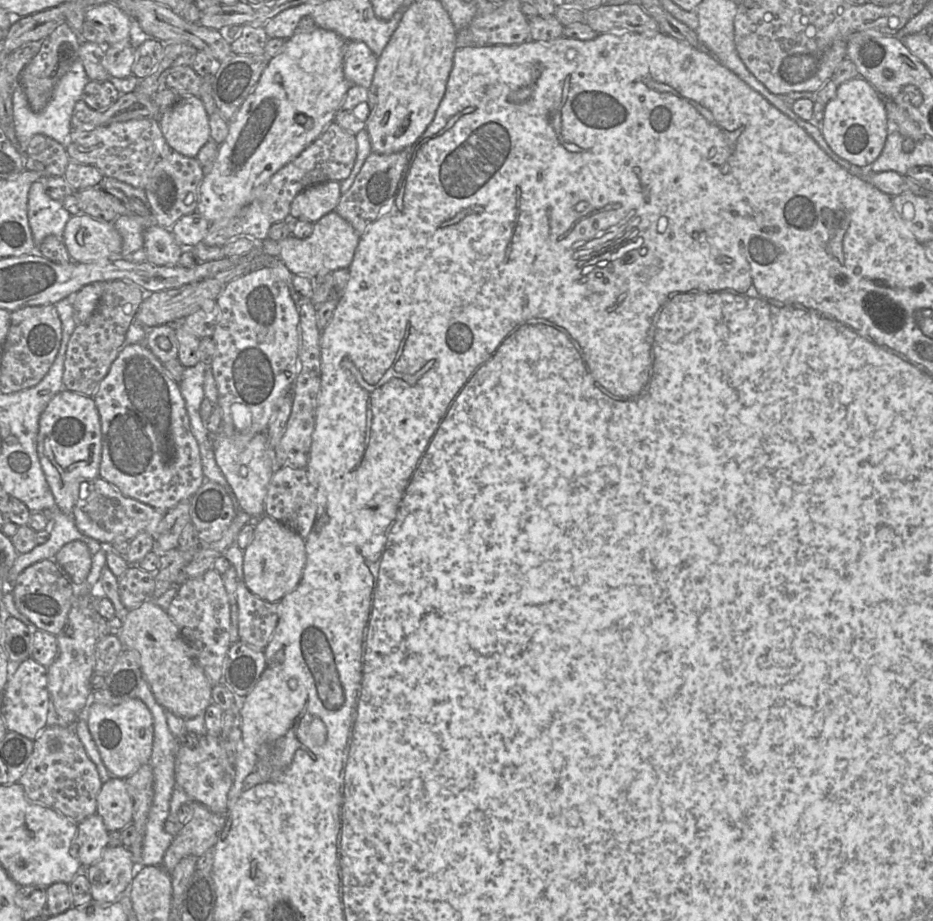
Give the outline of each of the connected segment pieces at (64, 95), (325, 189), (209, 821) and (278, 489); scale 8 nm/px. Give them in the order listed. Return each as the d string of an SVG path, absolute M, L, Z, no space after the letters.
M78 59L57 82L48 103L40 112L31 110L23 87L20 85L16 87L12 94L13 124L16 138L21 144L23 153L26 154L28 143L38 134L54 139L67 149L72 131L71 119L73 110L75 104L82 99L83 90L89 81L90 79L85 72L83 63Z
M338 181L315 184L295 196L291 203L290 218L315 223L327 213L335 211L340 198Z
M191 802L192 816L174 836L162 862L162 867L171 873L187 856L200 857L215 847L226 824L225 815L214 815L207 807Z
M276 467L265 499L265 515L288 526L302 538L308 538L316 521L317 497L306 468Z

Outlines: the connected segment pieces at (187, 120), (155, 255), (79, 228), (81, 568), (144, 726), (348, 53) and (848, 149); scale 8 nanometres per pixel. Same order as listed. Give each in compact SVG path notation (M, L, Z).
M181 97L159 117L162 134L173 151L196 157L210 140L209 116L200 97Z
M157 224L146 228L143 233L143 249L147 262L156 266L173 266L179 264L180 256L185 247L182 247L171 229Z
M87 214L71 216L63 242L70 257L78 263L122 259L122 237L114 223L99 222Z
M82 541L65 544L56 554L54 560L70 577L74 585L84 583L91 571L92 554Z
M131 699L116 706L95 702L90 708L87 725L101 759L112 777L126 779L142 765L150 763L154 720L151 711L140 699Z
M346 41L343 70L348 82L369 89L377 67L377 59L364 42Z
M863 77L846 81L838 85L835 97L825 105L820 129L836 155L860 168L868 168L881 154L891 130L885 99Z

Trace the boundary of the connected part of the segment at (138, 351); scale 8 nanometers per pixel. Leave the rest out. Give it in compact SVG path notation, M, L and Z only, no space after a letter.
M145 343L126 344L112 363L108 374L101 381L93 400L100 416L102 432L102 455L100 462L100 477L112 484L123 495L134 498L152 506L163 513L168 512L183 500L189 500L206 481L202 469L199 444L193 434L190 418L182 397L179 384L168 374L164 364L152 353Z

